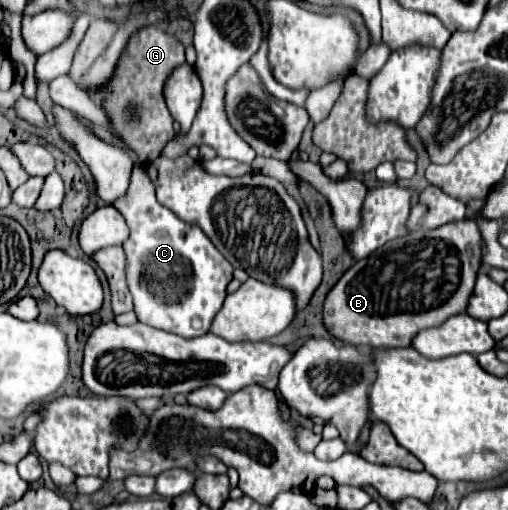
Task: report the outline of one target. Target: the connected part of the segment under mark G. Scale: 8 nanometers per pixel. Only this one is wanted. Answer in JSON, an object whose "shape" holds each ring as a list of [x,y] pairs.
{"shape":[[[146,26],[130,38],[112,82],[108,82],[100,92],[104,110],[112,122],[112,130],[140,156],[142,164],[158,158],[168,140],[176,136],[172,128],[174,120],[164,100],[164,84],[172,70],[184,62],[184,46],[176,38],[168,36],[158,26]]]}

